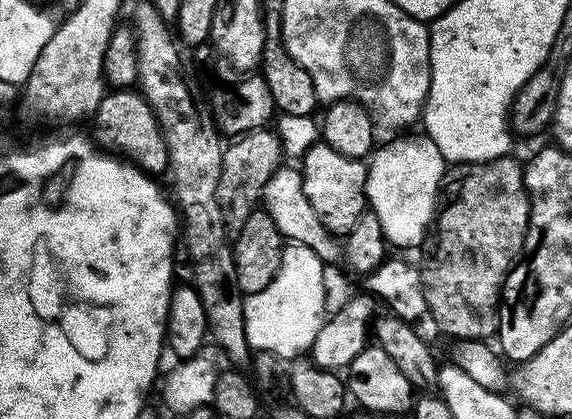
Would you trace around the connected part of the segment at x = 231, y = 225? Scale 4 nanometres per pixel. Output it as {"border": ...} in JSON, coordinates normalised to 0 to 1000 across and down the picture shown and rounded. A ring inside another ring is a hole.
{"border":[[[451,303],[432,313],[428,322],[414,322],[393,348],[388,413],[381,422],[381,489],[400,554],[420,551],[423,537],[430,537],[434,520],[456,492],[462,444],[493,394],[490,370],[493,372],[490,327],[469,303]]]}

